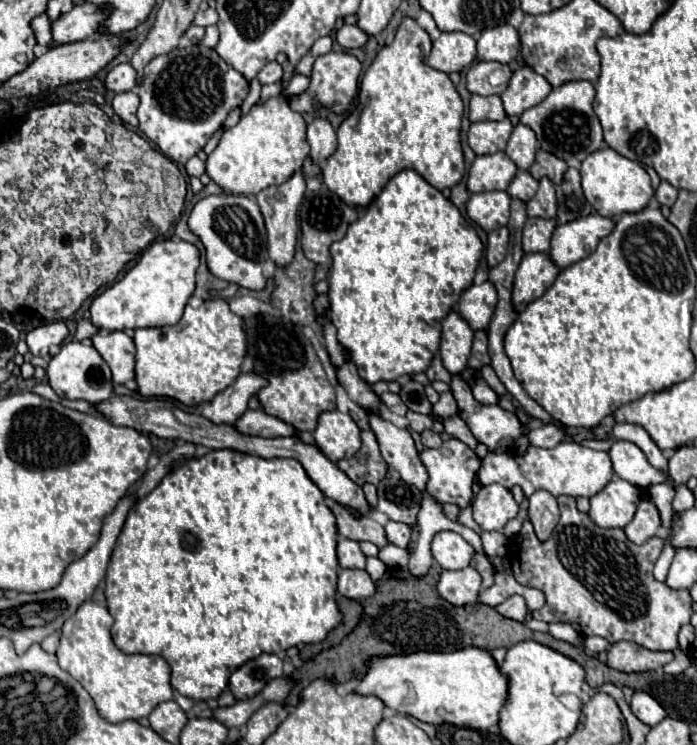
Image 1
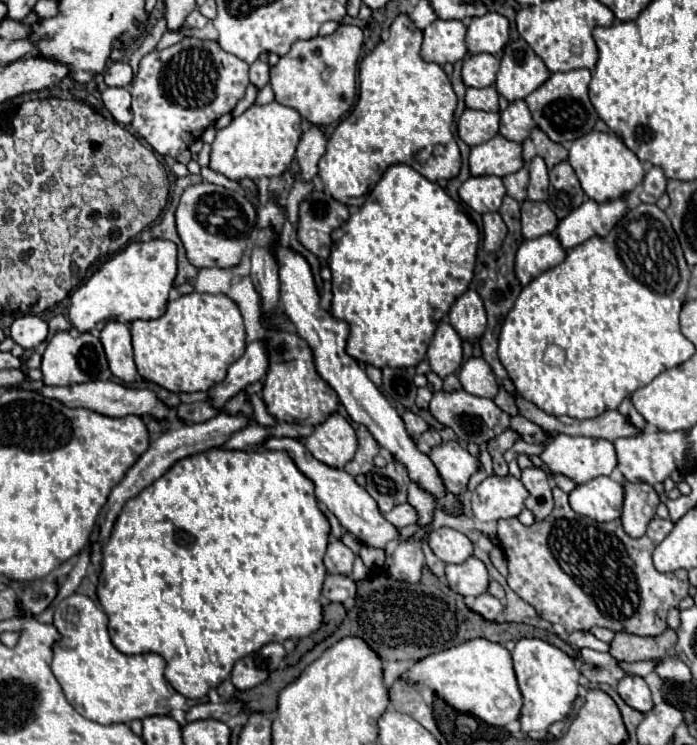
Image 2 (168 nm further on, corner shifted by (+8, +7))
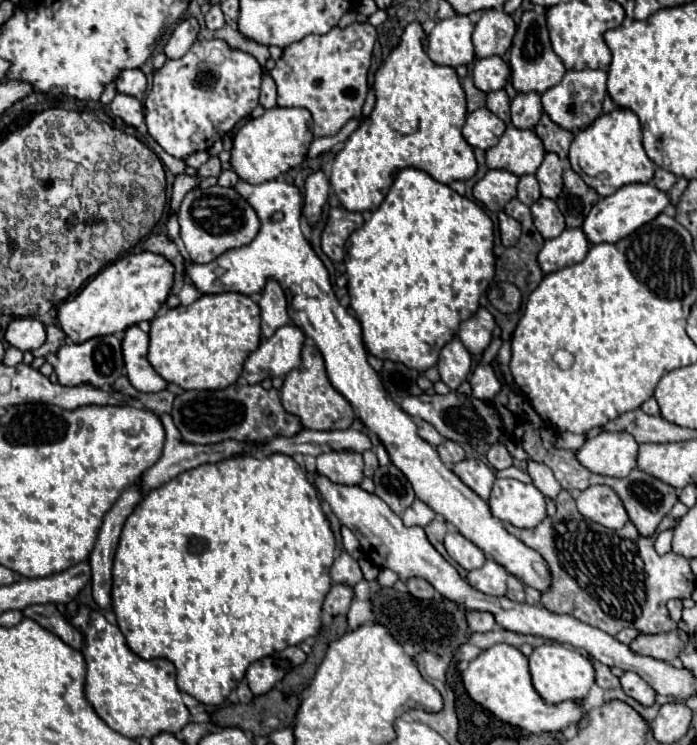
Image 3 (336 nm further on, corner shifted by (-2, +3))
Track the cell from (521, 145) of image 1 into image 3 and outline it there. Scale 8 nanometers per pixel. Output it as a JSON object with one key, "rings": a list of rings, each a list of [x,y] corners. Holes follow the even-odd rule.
{"rings":[[[521,93],[511,101],[511,123],[517,129],[535,129],[543,115],[539,93]]]}

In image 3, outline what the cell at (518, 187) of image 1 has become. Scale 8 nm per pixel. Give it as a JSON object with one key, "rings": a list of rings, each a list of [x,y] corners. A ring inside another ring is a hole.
{"rings":[[[523,175],[517,185],[517,199],[525,205],[531,205],[539,197],[541,197],[541,193],[539,193],[539,183],[537,183],[535,175]]]}

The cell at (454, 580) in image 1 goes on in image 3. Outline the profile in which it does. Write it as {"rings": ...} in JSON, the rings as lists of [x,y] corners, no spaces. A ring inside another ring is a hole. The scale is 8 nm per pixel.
{"rings":[[[485,561],[483,567],[473,569],[467,573],[467,581],[471,583],[471,587],[475,587],[477,591],[485,593],[485,595],[493,595],[493,597],[501,597],[505,595],[505,581],[507,581],[507,571],[497,565],[495,561]]]}

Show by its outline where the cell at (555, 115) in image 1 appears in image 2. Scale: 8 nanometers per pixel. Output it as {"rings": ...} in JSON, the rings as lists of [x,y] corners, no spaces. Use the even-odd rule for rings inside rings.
{"rings":[[[589,69],[551,73],[551,77],[525,99],[531,109],[533,121],[537,123],[539,129],[543,129],[549,135],[549,139],[557,143],[567,143],[567,141],[571,143],[573,139],[577,139],[577,135],[585,135],[585,131],[593,129],[597,121],[597,113],[587,95],[589,81],[591,81]]]}

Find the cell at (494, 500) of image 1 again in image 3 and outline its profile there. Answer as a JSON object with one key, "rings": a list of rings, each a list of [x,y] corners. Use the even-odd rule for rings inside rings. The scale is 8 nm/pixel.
{"rings":[[[495,479],[489,507],[493,517],[515,527],[535,527],[545,519],[545,497],[531,483],[517,479]]]}

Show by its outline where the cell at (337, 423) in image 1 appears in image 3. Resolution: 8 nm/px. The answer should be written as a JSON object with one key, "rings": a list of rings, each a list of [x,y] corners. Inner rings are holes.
{"rings":[[[329,451],[317,457],[317,471],[333,483],[359,485],[363,479],[363,455],[357,451]]]}

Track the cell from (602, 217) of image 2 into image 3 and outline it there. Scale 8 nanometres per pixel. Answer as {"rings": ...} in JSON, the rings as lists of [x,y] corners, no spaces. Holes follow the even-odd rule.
{"rings":[[[647,183],[625,185],[619,191],[615,191],[613,195],[603,197],[591,209],[591,213],[585,217],[581,229],[583,229],[583,233],[585,233],[585,237],[591,245],[595,245],[595,243],[617,243],[619,239],[623,239],[629,233],[633,233],[635,229],[639,229],[643,223],[649,223],[651,219],[655,219],[667,205],[669,205],[669,195],[659,191],[653,185],[647,185]]]}

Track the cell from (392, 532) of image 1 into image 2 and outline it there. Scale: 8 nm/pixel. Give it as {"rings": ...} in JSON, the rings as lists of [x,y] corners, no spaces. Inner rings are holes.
{"rings":[[[403,503],[403,505],[393,507],[393,511],[389,511],[389,513],[385,515],[385,519],[387,519],[389,523],[393,523],[397,529],[403,529],[403,527],[407,527],[407,525],[411,525],[411,523],[417,521],[417,511],[415,511],[413,505]]]}

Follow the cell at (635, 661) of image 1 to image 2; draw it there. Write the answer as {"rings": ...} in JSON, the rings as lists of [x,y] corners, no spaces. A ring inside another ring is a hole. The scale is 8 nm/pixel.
{"rings":[[[665,629],[657,637],[639,637],[631,633],[617,633],[609,653],[617,661],[649,661],[649,659],[663,659],[677,643],[677,633],[673,629]]]}

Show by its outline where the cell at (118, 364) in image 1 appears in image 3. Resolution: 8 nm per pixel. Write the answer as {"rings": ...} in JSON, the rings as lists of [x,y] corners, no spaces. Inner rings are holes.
{"rings":[[[131,325],[123,337],[123,361],[127,369],[127,377],[137,391],[153,393],[167,387],[167,381],[155,373],[151,363],[147,361],[147,345],[149,335],[143,333],[137,325]]]}

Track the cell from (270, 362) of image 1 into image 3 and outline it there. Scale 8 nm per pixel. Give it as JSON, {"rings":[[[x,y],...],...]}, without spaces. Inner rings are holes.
{"rings":[[[307,343],[301,349],[301,359],[303,359],[303,367],[293,369],[283,381],[281,403],[283,403],[285,411],[299,417],[301,425],[305,429],[317,429],[317,431],[347,429],[353,421],[353,409],[351,409],[349,401],[341,393],[337,393],[333,389],[333,385],[329,383],[325,367],[323,367],[323,355],[319,353],[319,349],[313,343]]]}

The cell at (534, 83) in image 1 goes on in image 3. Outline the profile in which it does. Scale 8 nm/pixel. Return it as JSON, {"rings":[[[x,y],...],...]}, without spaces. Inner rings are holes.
{"rings":[[[525,11],[521,15],[521,23],[517,25],[517,33],[513,37],[513,45],[509,51],[509,65],[511,65],[511,83],[517,89],[517,93],[531,93],[531,91],[543,93],[549,87],[557,85],[565,75],[567,69],[563,67],[563,61],[551,49],[543,11]]]}

